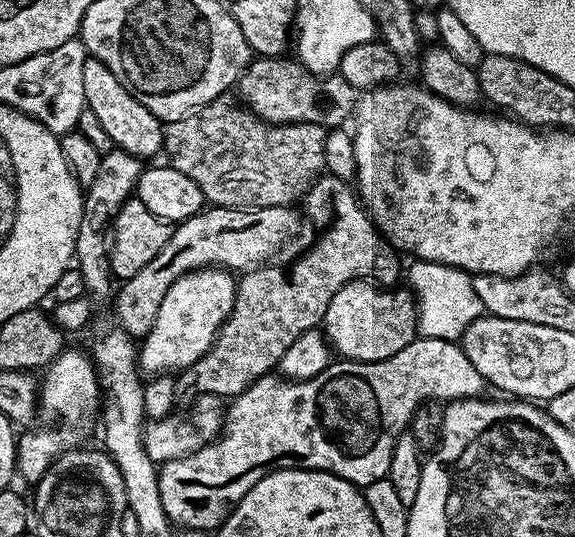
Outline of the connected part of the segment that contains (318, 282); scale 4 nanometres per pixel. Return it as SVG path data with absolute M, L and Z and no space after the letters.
M325 173L309 188L307 200L313 206L314 221L322 227L321 236L302 259L294 261L289 275L273 267L277 265L262 265L237 279L233 308L219 329L217 340L199 361L180 372L179 383L184 390L186 387L197 395L215 393L222 397L243 393L255 380L270 374L280 364L283 353L291 349L296 339L324 320L331 297L335 297L343 285L357 279L374 279L382 288L389 289L397 278L402 278L402 256L378 231L369 212L351 187L349 192L349 187L346 180Z

